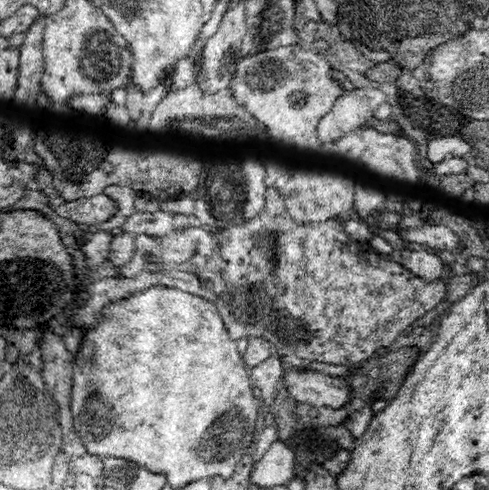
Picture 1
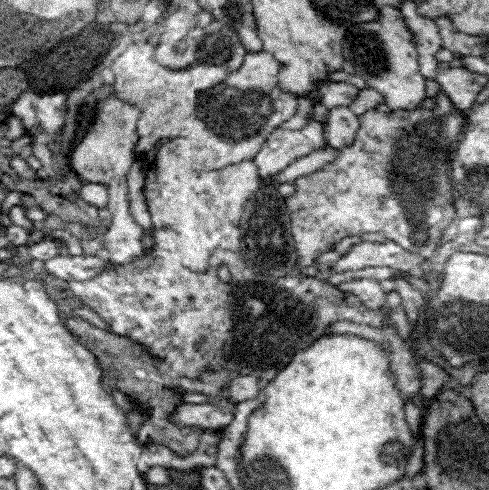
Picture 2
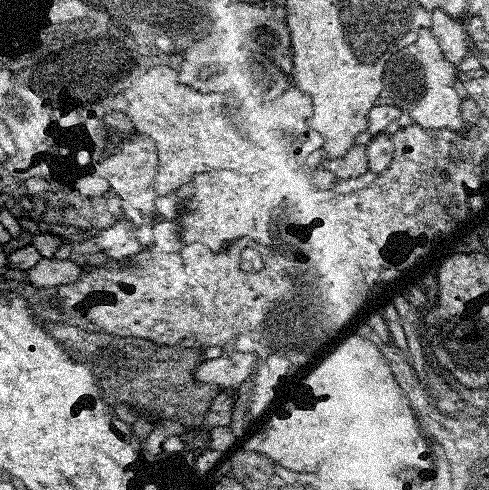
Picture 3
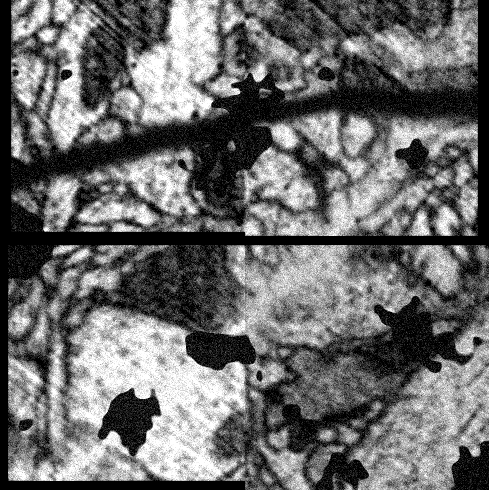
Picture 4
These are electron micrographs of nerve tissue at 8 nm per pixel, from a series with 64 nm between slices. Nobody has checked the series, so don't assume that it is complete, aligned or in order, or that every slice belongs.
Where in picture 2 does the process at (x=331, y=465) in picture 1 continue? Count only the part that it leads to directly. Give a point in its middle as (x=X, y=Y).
(x=157, y=476)

